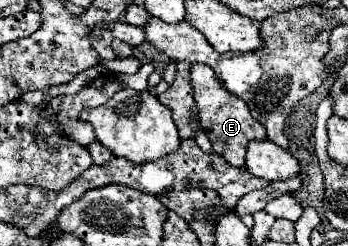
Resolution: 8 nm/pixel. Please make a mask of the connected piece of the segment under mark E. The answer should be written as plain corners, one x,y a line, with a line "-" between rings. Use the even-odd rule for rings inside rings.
192,64
190,68
190,84
194,92
196,106
200,110
200,124
206,136
212,142
212,148
216,154
220,154
228,164
232,166
244,166
246,160
246,146
250,140
264,140
266,132
264,126
252,118
248,106
242,98
234,96
220,84
220,80
214,76
214,70
206,64

